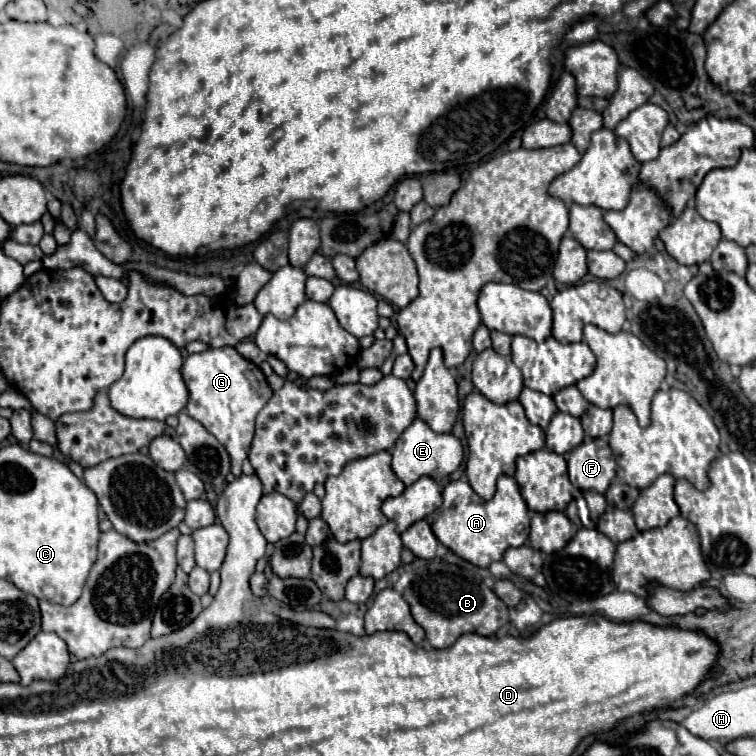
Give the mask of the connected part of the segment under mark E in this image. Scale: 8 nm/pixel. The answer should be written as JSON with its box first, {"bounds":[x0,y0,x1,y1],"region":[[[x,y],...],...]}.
{"bounds":[392,418,464,486],"region":[[[416,418],[396,440],[392,450],[392,470],[396,476],[410,486],[420,476],[432,476],[434,480],[442,480],[444,476],[452,474],[464,458],[464,450],[460,440],[454,434],[436,434],[424,420]]]}

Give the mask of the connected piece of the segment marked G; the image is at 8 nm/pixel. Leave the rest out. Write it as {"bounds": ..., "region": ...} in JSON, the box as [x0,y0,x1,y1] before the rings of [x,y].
{"bounds":[182,348,274,478],"region":[[[214,348],[200,354],[190,354],[184,360],[182,374],[190,390],[186,412],[196,418],[220,444],[224,444],[232,458],[232,474],[238,478],[252,442],[254,420],[274,394],[266,382],[266,376],[262,374],[260,366],[240,356],[236,348]]]}

